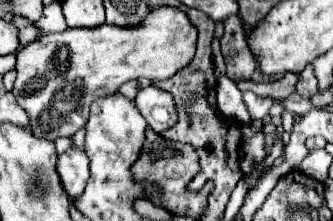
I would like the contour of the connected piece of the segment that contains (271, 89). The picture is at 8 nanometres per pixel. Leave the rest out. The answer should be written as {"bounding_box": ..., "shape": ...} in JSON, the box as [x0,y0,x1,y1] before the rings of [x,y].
{"bounding_box":[235,72,297,100],"shape":[[[293,72],[285,74],[281,80],[269,82],[269,84],[255,84],[253,80],[235,80],[237,88],[241,92],[251,90],[257,96],[265,96],[265,98],[273,98],[273,100],[283,100],[287,96],[291,96],[295,92],[295,84],[297,84],[297,76]]]}

